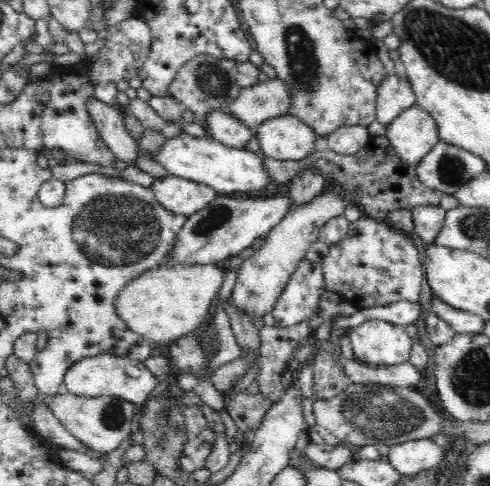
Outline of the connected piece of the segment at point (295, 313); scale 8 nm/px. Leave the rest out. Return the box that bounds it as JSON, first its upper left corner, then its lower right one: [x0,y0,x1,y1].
[272,258,326,328]

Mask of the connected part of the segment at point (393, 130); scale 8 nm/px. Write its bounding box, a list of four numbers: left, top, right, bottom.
[386,104,440,164]

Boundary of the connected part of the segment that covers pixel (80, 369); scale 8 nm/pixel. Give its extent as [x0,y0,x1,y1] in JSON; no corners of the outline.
[62,354,158,408]

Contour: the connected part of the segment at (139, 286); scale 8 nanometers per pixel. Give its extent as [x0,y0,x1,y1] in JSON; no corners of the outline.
[114,264,226,346]

